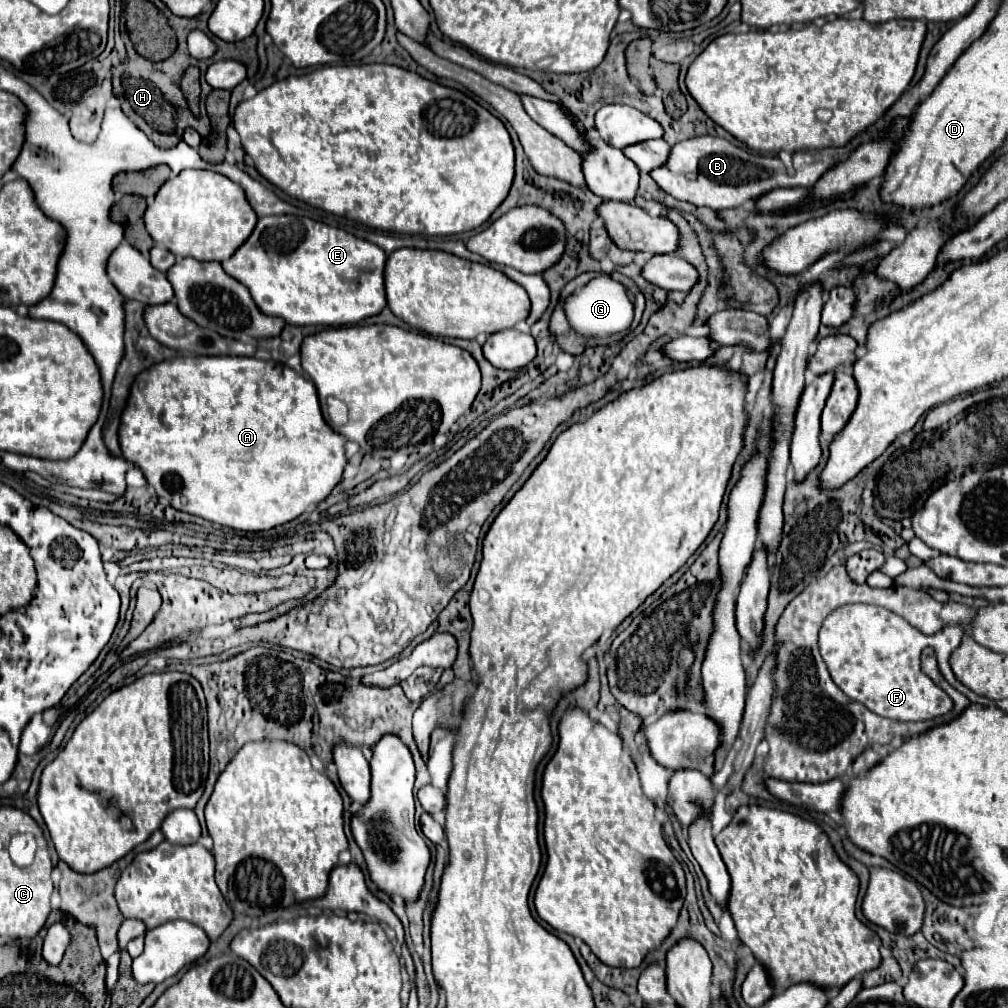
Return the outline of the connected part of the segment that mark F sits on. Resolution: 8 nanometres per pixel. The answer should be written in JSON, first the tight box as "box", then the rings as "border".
{"box":[819,604,953,722],"border":[[[845,604],[837,608],[825,618],[819,632],[821,656],[835,684],[875,714],[899,722],[933,720],[953,708],[953,700],[919,666],[921,650],[927,646],[929,636],[917,632],[895,612],[871,604]]]}

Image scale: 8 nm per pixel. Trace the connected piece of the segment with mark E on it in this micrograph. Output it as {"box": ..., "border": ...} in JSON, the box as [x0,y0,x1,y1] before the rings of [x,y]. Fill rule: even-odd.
{"box":[221,216,385,326],"border":[[[265,216],[257,220],[247,242],[243,242],[241,250],[235,250],[231,258],[221,262],[223,270],[245,284],[251,292],[253,302],[263,314],[283,318],[287,324],[295,326],[345,326],[357,324],[369,316],[379,314],[385,306],[385,286],[383,286],[383,270],[385,270],[385,252],[353,234],[347,234],[339,228],[327,226],[323,222],[315,222],[305,216]]]}

